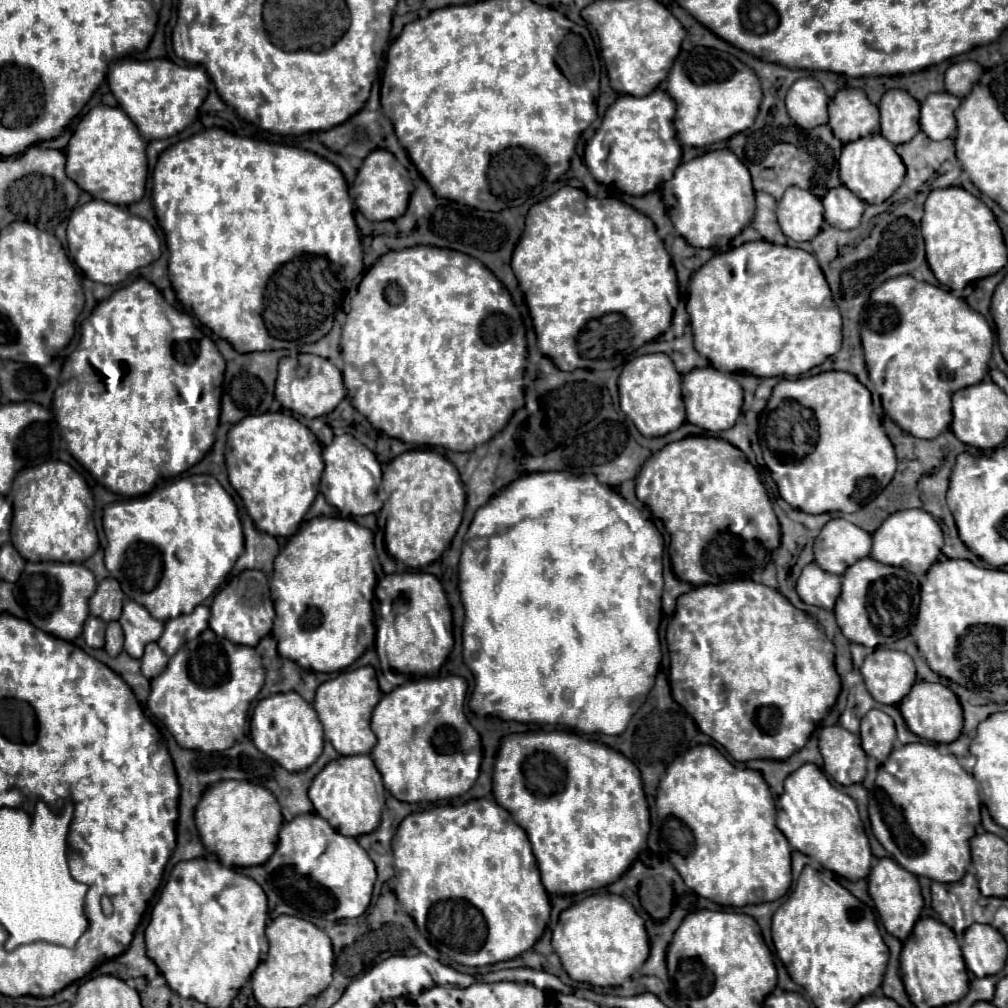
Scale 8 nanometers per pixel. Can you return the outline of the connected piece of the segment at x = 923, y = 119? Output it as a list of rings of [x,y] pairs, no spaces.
[[[930,93],[920,109],[920,127],[932,141],[944,141],[956,135],[954,111],[960,99],[952,93]]]

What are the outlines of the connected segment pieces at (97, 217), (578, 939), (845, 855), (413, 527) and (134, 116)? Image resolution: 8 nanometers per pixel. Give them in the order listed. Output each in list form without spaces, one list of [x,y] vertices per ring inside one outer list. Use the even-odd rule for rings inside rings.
[[[94,199],[76,207],[68,219],[68,251],[74,263],[84,271],[88,279],[96,283],[104,283],[104,285],[116,285],[116,283],[122,283],[132,271],[146,267],[160,257],[160,239],[154,227],[146,219],[128,213],[124,207]]]
[[[614,893],[590,895],[562,911],[551,944],[570,979],[598,987],[622,985],[642,967],[650,953],[644,919],[624,897]]]
[[[806,763],[784,781],[784,793],[778,799],[776,825],[796,851],[818,861],[824,869],[834,871],[848,881],[868,877],[872,867],[872,851],[866,827],[856,809],[856,801],[852,809],[848,795],[830,783],[816,765]]]
[[[418,449],[382,464],[382,471],[377,494],[388,512],[384,537],[388,553],[412,569],[436,561],[450,545],[464,515],[466,493],[458,469],[444,455]]]
[[[122,59],[110,65],[108,85],[118,99],[120,109],[134,121],[146,141],[168,139],[184,131],[196,117],[210,87],[208,73],[200,67],[178,67],[168,59],[134,61]]]

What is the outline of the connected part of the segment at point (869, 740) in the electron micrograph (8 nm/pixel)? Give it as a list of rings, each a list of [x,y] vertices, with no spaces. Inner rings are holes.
[[[872,709],[862,719],[860,737],[862,737],[862,747],[864,747],[866,755],[884,763],[886,757],[890,755],[890,751],[894,747],[894,739],[896,739],[896,729],[894,729],[892,717],[880,709]]]

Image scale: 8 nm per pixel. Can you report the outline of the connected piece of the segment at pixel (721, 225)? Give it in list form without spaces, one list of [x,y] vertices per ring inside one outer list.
[[[728,149],[710,151],[688,163],[680,163],[678,169],[674,171],[674,177],[663,184],[662,199],[678,235],[682,235],[686,243],[692,247],[714,247],[716,241],[722,237],[734,239],[752,221],[754,215],[754,189],[752,189],[750,171]]]

